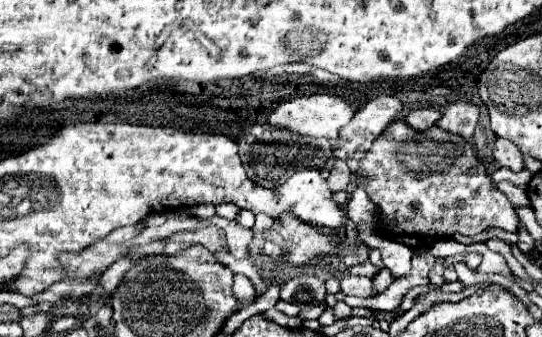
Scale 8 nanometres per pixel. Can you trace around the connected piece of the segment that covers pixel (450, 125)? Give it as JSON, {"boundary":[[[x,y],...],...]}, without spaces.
{"boundary":[[[457,101],[457,103],[451,103],[445,109],[445,113],[437,121],[437,125],[441,129],[451,131],[455,135],[461,135],[465,139],[473,139],[473,131],[475,131],[477,119],[479,119],[479,109],[473,103]]]}

